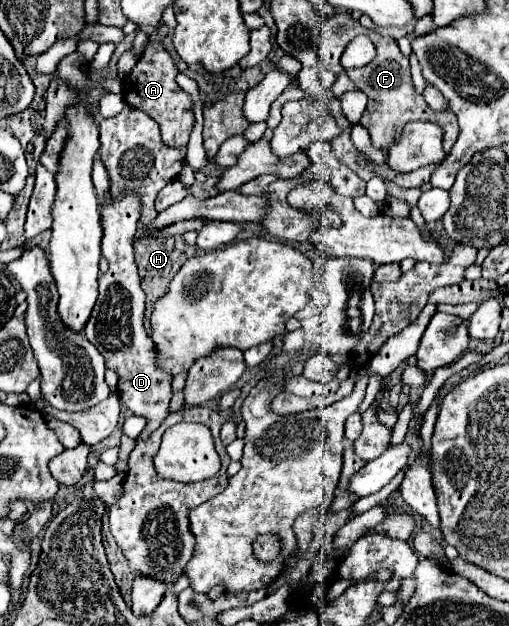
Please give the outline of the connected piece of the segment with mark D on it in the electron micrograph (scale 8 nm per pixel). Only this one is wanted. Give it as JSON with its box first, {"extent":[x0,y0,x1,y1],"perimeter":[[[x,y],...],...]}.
{"extent":[84,191,172,440],"perimeter":[[[124,191],[120,197],[108,195],[108,201],[100,201],[100,223],[104,229],[102,237],[102,255],[108,259],[110,269],[100,275],[100,295],[94,305],[92,317],[84,327],[86,339],[96,345],[96,349],[102,353],[106,367],[114,369],[120,377],[118,383],[118,395],[122,403],[134,413],[144,417],[148,423],[139,438],[146,440],[160,427],[164,417],[168,415],[168,403],[172,397],[170,381],[172,377],[164,373],[156,365],[156,351],[154,343],[150,341],[146,329],[144,329],[144,299],[146,293],[140,287],[138,269],[134,263],[134,251],[132,251],[132,239],[138,231],[138,219],[140,219],[140,207],[142,199],[134,191]]]}

